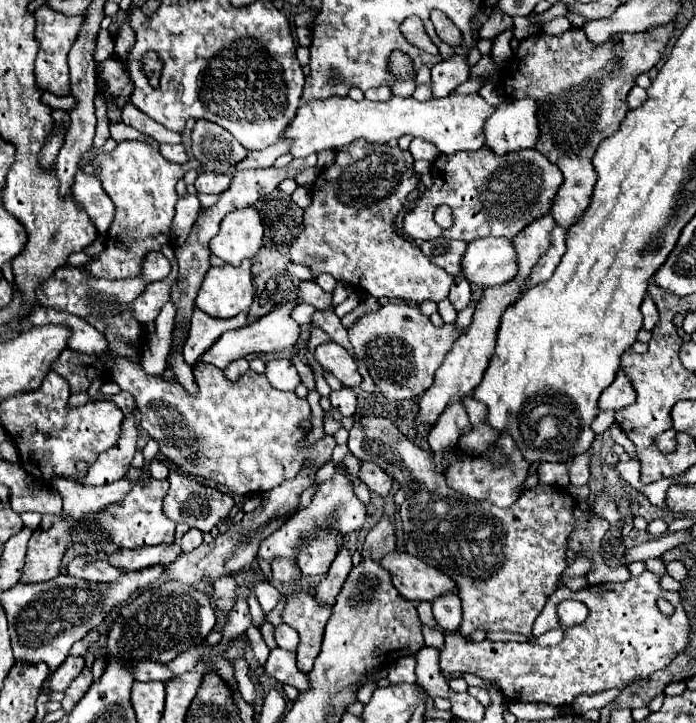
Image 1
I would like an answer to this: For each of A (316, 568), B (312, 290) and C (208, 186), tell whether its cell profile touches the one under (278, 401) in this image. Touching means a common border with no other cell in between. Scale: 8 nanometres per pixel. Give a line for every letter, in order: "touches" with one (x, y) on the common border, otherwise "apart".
A: apart
B: apart
C: apart

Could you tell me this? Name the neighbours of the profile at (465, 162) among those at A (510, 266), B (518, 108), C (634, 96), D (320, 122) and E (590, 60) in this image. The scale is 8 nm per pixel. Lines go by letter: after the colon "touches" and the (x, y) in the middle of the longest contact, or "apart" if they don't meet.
A: touches (490, 235)
B: touches (507, 152)
C: apart
D: touches (462, 150)
E: touches (558, 167)

